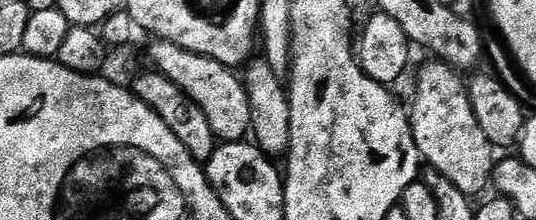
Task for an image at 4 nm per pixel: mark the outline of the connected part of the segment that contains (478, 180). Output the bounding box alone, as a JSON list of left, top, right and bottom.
[411,62,495,197]

